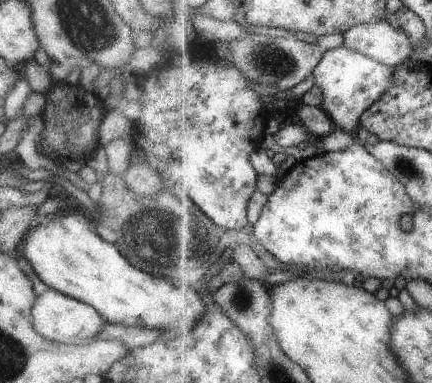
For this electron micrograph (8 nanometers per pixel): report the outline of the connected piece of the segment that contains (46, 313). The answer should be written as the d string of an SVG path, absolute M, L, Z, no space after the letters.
M46 289L36 296L31 306L30 316L33 329L42 338L67 345L90 344L105 324L103 318L91 306L56 292L54 289Z

